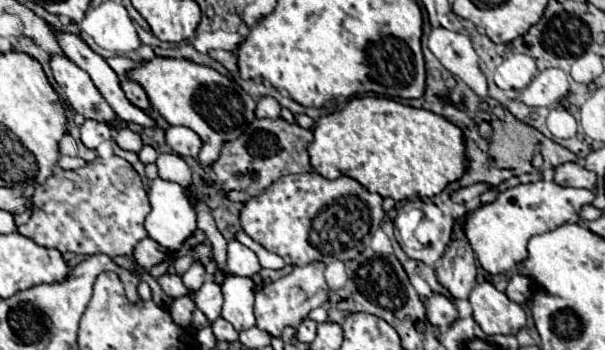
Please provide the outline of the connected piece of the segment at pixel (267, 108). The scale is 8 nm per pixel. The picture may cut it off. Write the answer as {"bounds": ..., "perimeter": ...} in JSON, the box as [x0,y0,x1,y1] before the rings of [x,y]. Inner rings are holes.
{"bounds":[257,98,281,120],"perimeter":[[[259,98],[259,104],[257,104],[257,118],[267,118],[267,120],[279,120],[281,118],[281,106],[277,104],[275,98]]]}

